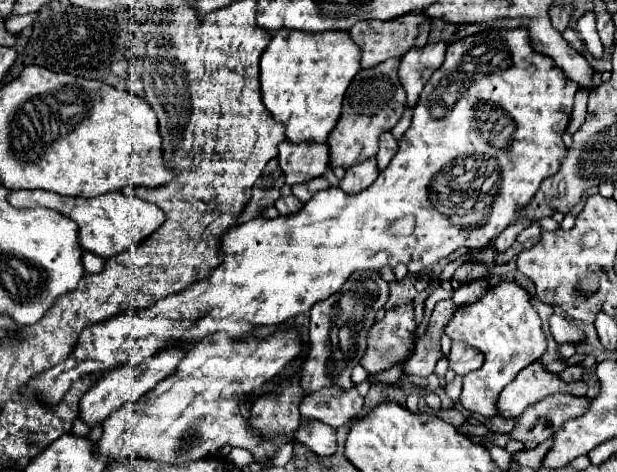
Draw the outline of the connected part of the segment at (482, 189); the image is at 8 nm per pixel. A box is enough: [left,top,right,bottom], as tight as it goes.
[28,27,578,405]

